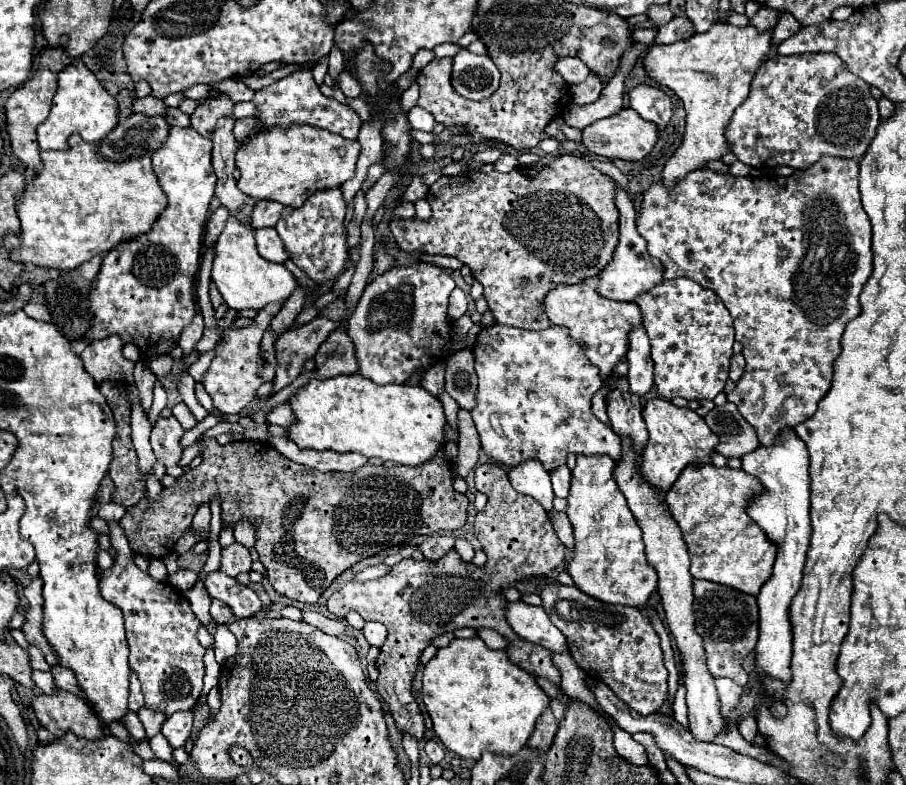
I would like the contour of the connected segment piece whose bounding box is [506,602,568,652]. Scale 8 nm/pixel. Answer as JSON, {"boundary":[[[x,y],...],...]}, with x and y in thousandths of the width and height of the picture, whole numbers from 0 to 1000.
{"boundary":[[[563,767],[558,777],[558,790],[565,797],[565,803],[578,815],[596,820],[609,831],[627,831],[623,808],[614,803],[598,772]]]}

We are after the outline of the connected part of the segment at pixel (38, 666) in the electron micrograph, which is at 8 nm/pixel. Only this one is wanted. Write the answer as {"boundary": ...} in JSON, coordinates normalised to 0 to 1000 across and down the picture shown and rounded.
{"boundary":[[[33,823],[33,825],[31,825],[31,833],[33,833],[33,838],[35,838],[35,851],[38,851],[38,854],[55,854],[51,838],[46,836],[46,831],[44,831],[42,825]]]}

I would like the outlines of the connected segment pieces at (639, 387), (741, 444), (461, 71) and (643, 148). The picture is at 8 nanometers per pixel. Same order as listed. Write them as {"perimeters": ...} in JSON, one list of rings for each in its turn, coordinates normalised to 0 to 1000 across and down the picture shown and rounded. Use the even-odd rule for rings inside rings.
{"perimeters":[[[[700,418],[695,425],[695,446],[693,446],[693,487],[698,502],[713,504],[722,492],[722,461],[717,456],[717,436],[713,431],[713,420]]],[[[808,512],[790,517],[777,530],[777,535],[795,558],[790,576],[801,583],[819,583],[837,571],[837,553],[832,553],[830,543],[819,532],[819,527],[815,527],[815,520]]],[[[510,64],[501,71],[499,110],[517,127],[534,127],[547,117],[552,107],[552,92],[539,71],[528,71]]],[[[687,138],[682,145],[673,150],[664,150],[649,163],[645,163],[642,183],[649,189],[651,196],[667,199],[667,201],[684,201],[684,204],[709,204],[720,194],[728,176],[728,166],[724,158],[709,153],[698,138]]]]}

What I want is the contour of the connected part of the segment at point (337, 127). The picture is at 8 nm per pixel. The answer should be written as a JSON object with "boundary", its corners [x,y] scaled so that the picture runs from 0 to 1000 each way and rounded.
{"boundary":[[[342,89],[325,92],[325,94],[298,107],[298,110],[285,115],[280,120],[278,130],[285,138],[285,145],[283,145],[285,166],[296,166],[302,158],[309,158],[311,163],[318,163],[322,158],[344,158],[349,163],[358,163],[358,166],[375,171],[384,178],[391,178],[400,163],[397,148],[384,132],[377,132],[369,125],[362,125],[353,117]]]}

